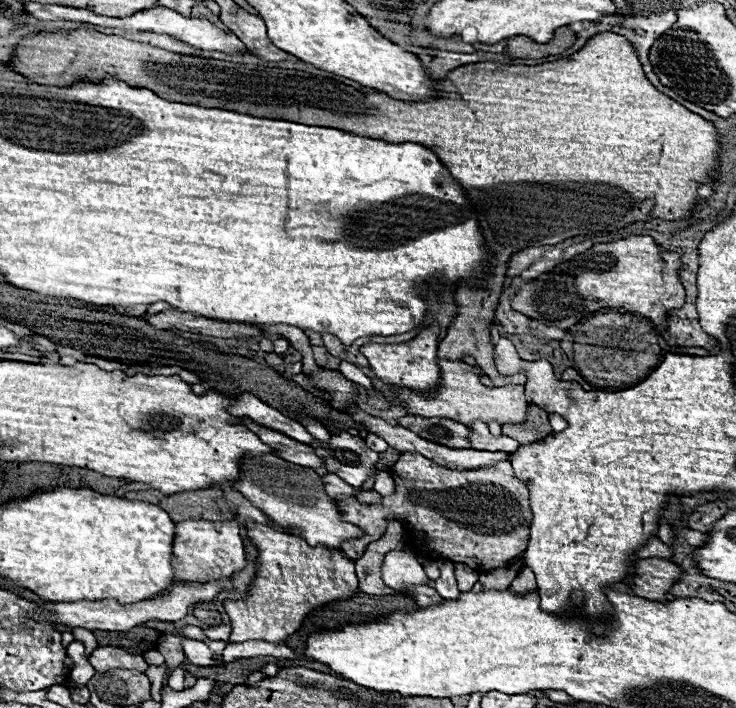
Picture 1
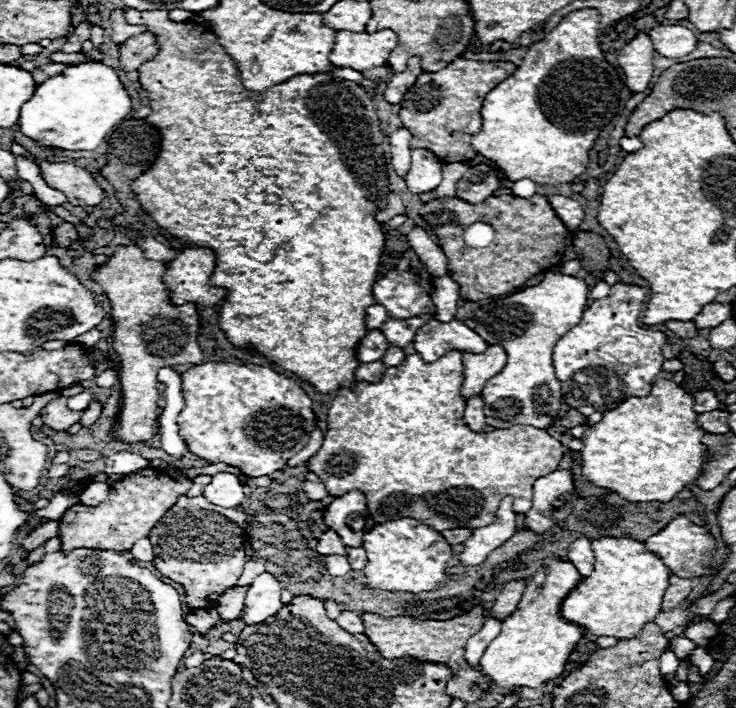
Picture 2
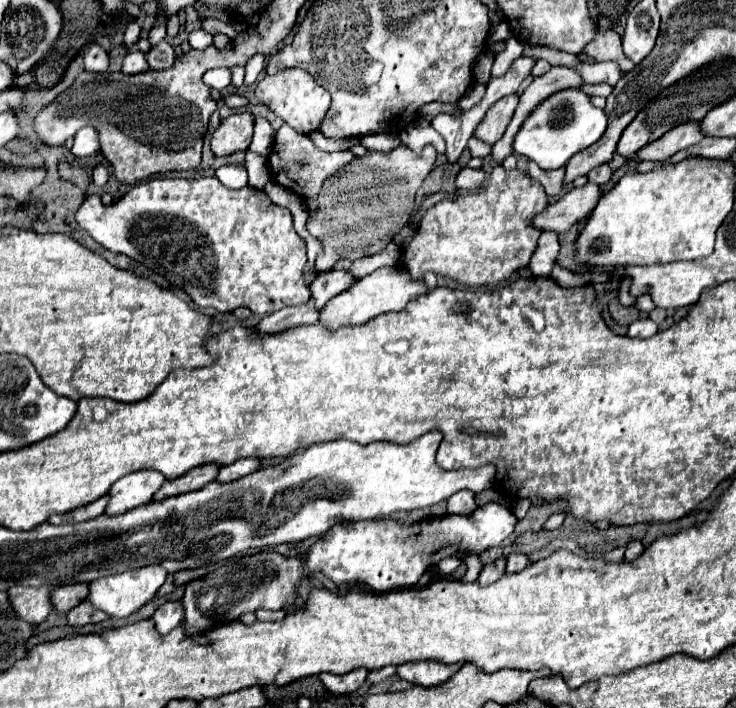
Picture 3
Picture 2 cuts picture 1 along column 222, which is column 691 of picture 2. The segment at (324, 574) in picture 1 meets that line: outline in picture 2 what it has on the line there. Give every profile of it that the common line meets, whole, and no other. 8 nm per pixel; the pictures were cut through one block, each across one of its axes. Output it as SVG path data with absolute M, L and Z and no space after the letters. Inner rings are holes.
M680 636L680 638L674 638L674 640L670 640L670 644L668 644L668 648L678 656L678 658L682 658L684 654L688 654L692 648L694 648L694 643L688 638L684 638L684 636Z

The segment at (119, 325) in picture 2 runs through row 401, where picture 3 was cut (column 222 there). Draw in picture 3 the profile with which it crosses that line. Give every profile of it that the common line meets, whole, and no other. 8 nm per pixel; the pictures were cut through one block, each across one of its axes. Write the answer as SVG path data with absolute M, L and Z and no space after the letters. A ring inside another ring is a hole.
M242 112L232 114L222 120L222 124L212 134L212 152L216 156L230 156L234 152L246 150L252 140L254 114Z

